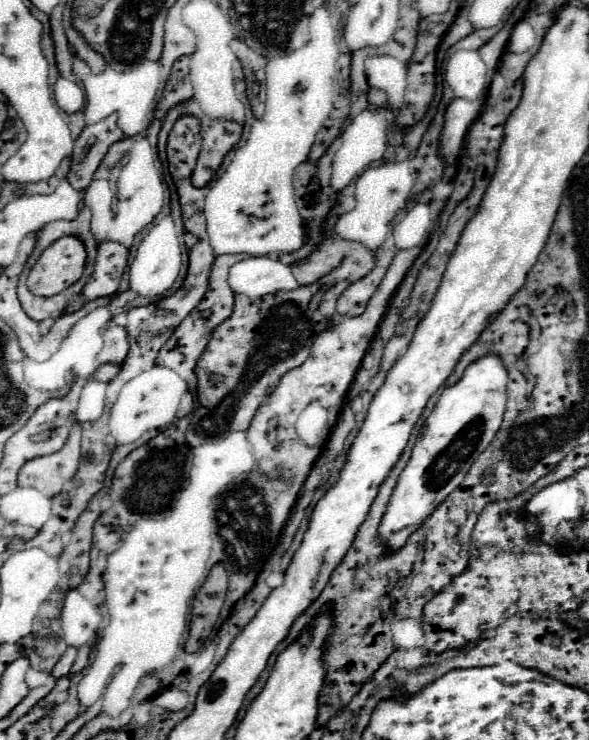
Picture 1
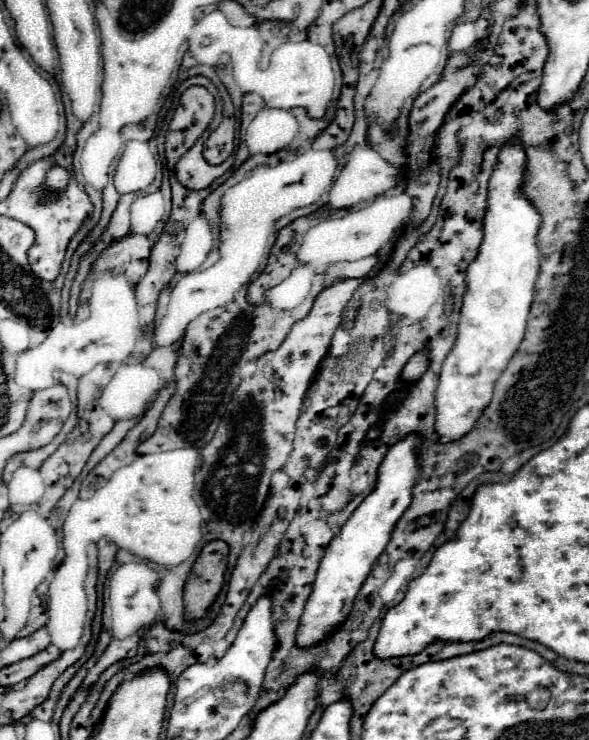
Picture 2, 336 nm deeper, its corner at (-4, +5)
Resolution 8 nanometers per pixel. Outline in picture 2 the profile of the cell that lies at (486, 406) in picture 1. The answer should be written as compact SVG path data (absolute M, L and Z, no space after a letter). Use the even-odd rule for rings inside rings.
M504 146L490 178L484 240L478 258L466 272L468 290L464 294L458 338L444 360L436 390L436 434L440 444L458 442L476 428L492 400L496 380L508 368L512 356L524 340L540 264L536 246L540 216L536 208L518 194L524 180L524 166L526 154L522 146Z

